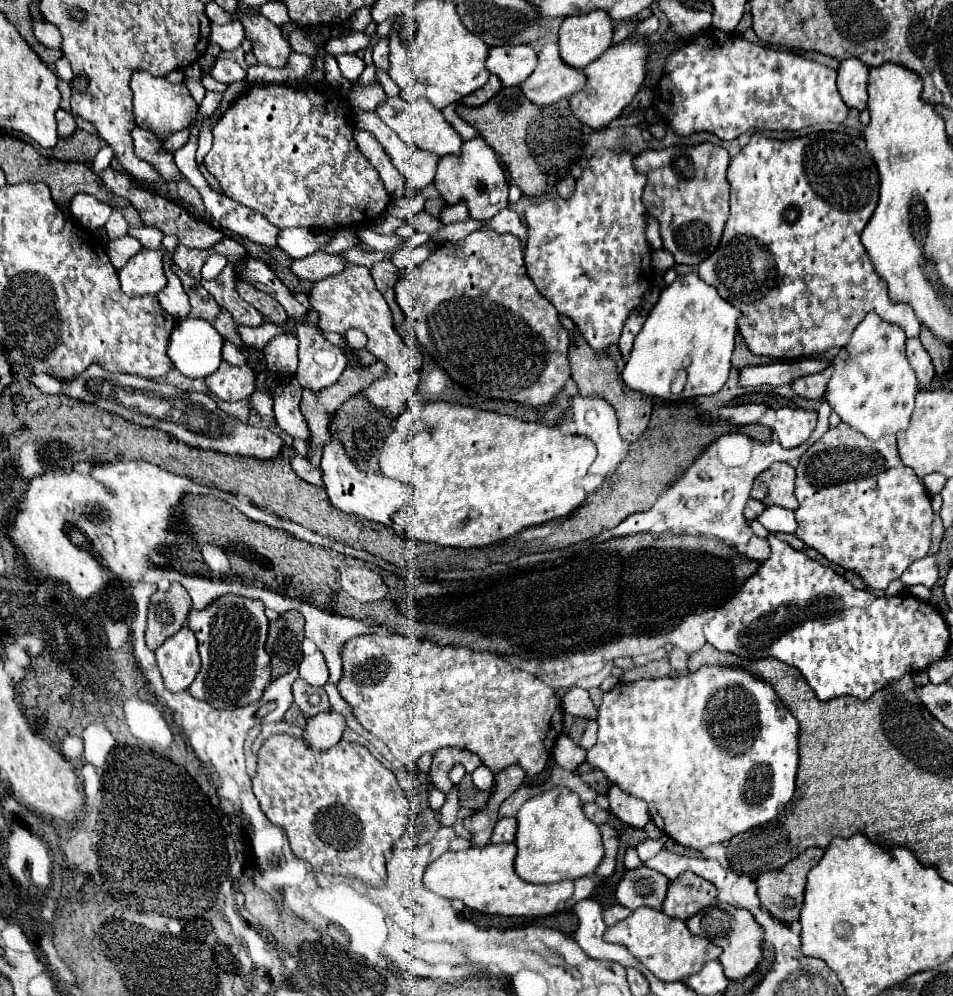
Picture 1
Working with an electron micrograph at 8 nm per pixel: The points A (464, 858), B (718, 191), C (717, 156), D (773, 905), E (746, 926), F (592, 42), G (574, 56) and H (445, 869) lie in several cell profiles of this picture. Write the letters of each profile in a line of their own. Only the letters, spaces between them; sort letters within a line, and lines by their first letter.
A H
B C
D
E
F G

